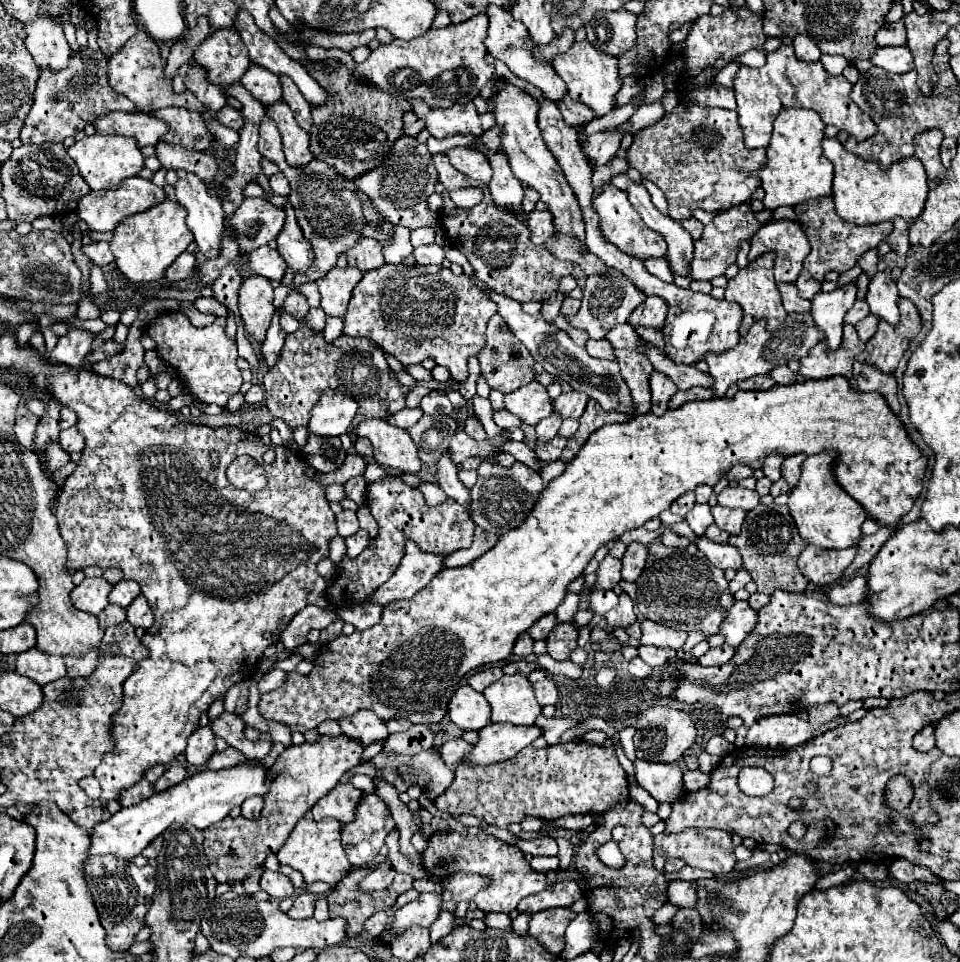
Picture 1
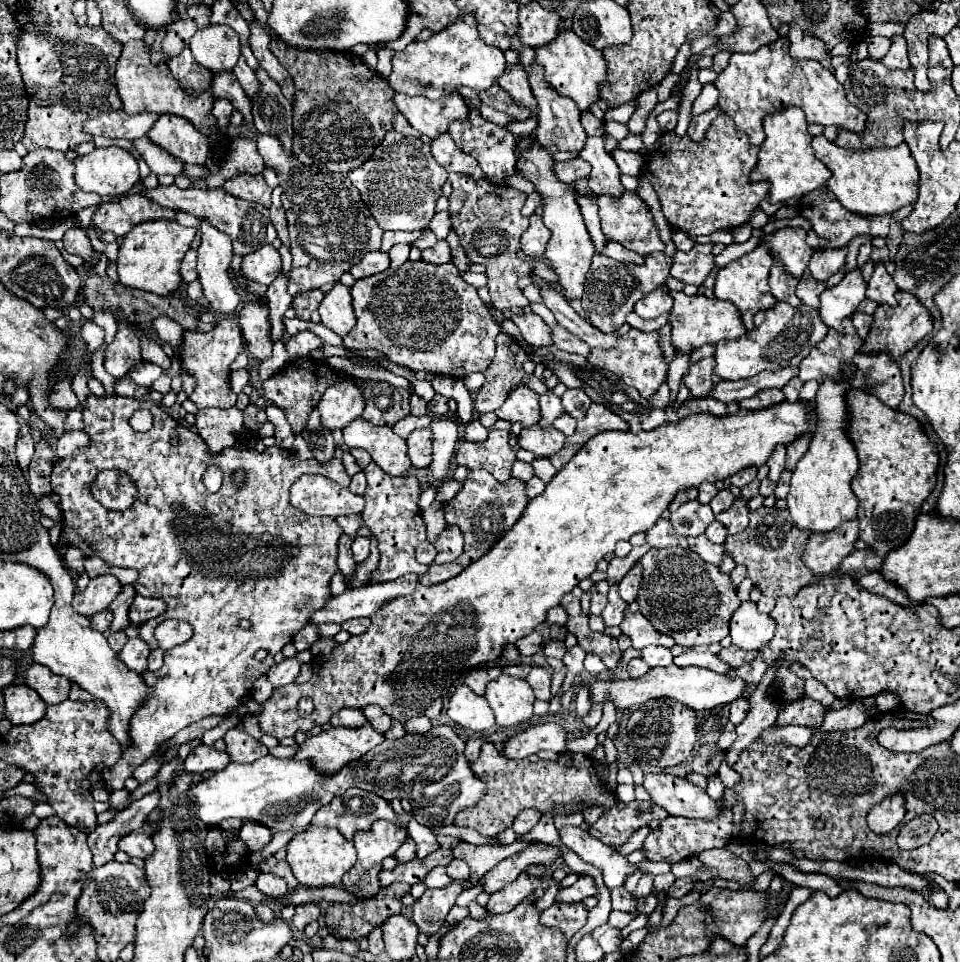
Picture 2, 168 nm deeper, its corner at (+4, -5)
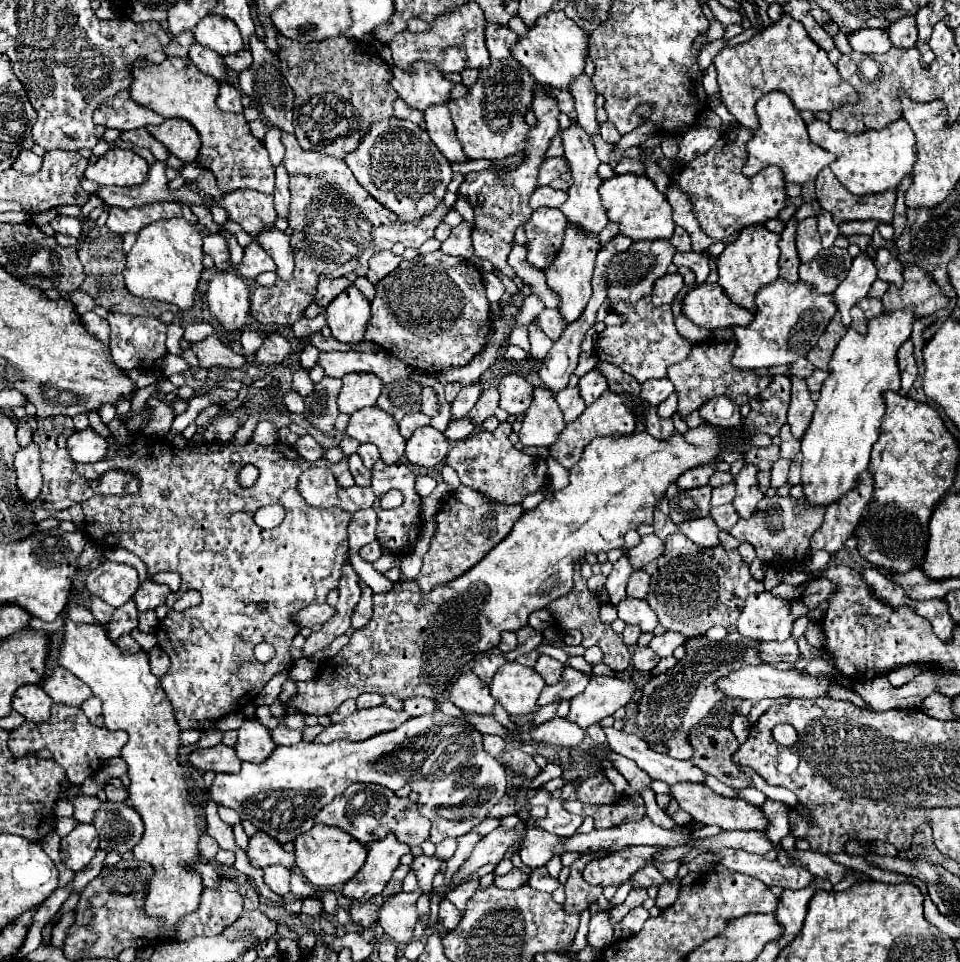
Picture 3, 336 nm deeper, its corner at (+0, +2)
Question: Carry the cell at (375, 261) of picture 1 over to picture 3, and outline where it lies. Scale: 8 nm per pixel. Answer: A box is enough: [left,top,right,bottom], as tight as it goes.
[367,251,403,285]

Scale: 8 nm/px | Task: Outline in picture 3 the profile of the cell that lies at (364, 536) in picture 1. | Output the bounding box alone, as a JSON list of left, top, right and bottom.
[359,541,381,563]

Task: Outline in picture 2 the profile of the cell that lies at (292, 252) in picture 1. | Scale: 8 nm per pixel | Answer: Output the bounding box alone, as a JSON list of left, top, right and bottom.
[271,186,289,246]

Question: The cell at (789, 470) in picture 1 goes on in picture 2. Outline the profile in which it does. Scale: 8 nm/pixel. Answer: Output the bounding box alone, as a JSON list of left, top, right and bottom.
[785,436,811,472]

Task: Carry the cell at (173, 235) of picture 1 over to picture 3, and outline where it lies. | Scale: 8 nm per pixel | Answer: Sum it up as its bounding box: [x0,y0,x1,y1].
[125,219,203,311]

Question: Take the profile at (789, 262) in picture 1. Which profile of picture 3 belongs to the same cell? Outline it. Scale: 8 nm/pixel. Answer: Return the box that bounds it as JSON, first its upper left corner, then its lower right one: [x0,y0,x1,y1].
[797,217,821,263]

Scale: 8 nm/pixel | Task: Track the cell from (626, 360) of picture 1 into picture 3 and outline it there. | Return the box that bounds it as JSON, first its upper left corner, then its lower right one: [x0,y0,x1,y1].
[595,295,693,383]

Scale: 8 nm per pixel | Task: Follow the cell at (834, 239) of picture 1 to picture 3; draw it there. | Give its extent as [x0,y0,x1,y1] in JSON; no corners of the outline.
[815,167,895,223]

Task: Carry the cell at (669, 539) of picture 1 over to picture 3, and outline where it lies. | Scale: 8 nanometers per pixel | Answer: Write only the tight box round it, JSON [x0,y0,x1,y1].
[653,497,677,539]

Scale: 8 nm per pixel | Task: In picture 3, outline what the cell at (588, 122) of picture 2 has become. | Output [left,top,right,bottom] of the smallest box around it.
[601,121,621,143]

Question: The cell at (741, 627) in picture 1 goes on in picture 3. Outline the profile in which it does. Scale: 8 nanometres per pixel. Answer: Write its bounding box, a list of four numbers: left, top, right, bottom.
[737,591,795,641]

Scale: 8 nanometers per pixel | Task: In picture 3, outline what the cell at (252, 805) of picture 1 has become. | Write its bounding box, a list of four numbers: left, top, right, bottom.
[247,833,295,869]

